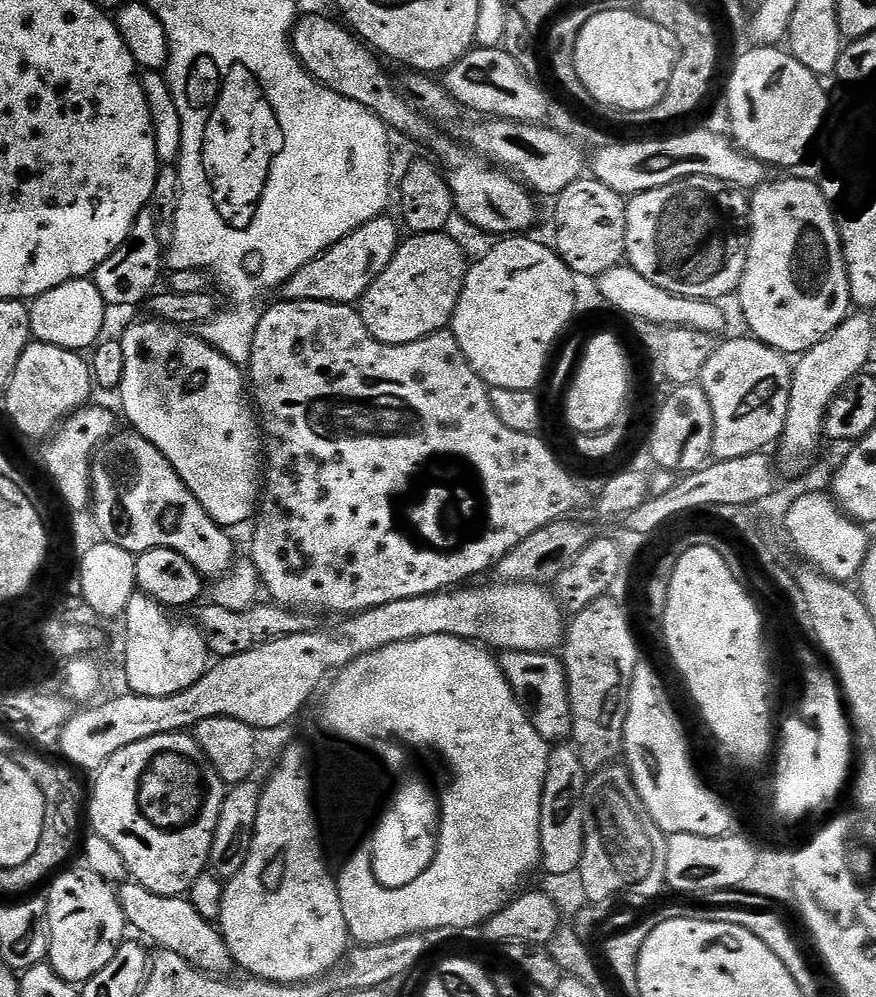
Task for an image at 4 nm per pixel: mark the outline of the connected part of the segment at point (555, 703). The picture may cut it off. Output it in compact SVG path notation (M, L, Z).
M501 651L500 669L512 693L530 718L534 730L547 742L564 742L572 735L572 711L563 659L552 652Z

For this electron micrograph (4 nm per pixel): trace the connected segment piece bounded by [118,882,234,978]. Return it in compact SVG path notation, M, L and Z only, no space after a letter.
M135 882L121 883L118 895L125 921L131 927L133 924L145 941L153 940L160 944L156 946L163 951L178 954L190 967L213 978L223 977L224 971L233 967L234 961L219 927L213 921L202 918L202 914L198 914L198 910L194 910L194 906L184 896L159 896Z

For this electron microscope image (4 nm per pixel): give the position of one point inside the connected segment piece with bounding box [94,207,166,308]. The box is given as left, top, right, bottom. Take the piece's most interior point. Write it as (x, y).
(129, 276)

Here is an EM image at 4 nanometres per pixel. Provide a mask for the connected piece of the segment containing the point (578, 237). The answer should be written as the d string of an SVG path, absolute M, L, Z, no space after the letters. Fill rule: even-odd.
M585 174L580 179L570 182L566 190L562 190L555 197L556 204L556 244L554 251L560 255L562 262L577 277L593 276L599 278L612 268L621 267L626 256L626 214L628 206L625 197L619 196L610 186L606 186L601 180Z

